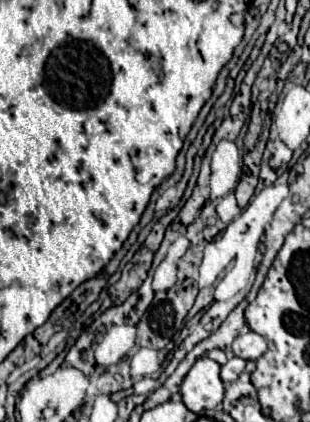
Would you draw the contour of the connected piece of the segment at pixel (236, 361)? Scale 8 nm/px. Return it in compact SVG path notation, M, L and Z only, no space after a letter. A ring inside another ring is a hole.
M231 357L231 359L221 367L221 381L223 381L223 383L233 383L243 371L245 371L245 361L239 359L239 357Z

